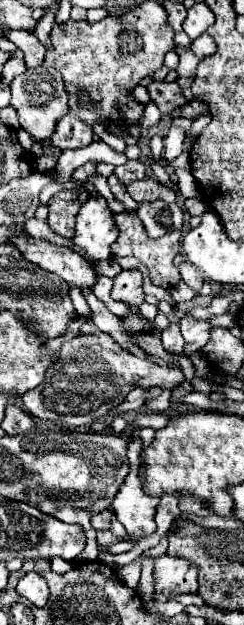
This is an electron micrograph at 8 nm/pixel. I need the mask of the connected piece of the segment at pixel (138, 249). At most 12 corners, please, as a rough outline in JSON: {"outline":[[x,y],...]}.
{"outline":[[115,214],[113,256],[135,256],[155,286],[181,280],[182,230],[153,240],[137,214]]}

